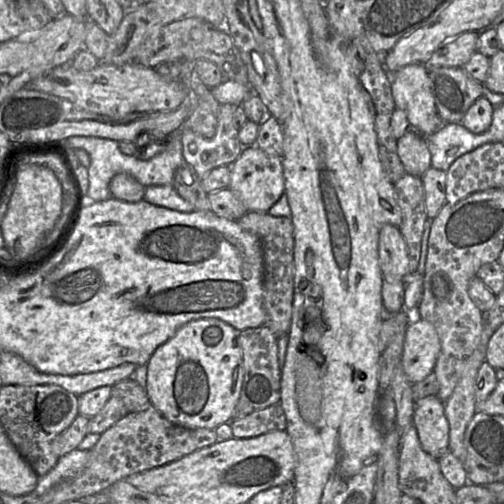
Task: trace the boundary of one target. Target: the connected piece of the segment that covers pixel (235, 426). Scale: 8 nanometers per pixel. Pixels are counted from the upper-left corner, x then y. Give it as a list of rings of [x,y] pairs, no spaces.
[[[280,403],[230,421],[232,435],[235,438],[250,438],[270,431],[284,431],[286,425],[285,412]]]

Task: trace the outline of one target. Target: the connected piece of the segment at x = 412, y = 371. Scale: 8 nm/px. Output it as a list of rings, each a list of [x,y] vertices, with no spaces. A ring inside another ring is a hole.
[[[419,316],[411,317],[407,327],[401,366],[412,384],[416,384],[435,367],[441,342],[433,324]]]

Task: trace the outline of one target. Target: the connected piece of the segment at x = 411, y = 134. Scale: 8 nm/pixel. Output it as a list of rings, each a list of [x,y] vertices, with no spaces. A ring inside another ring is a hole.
[[[412,129],[397,140],[399,158],[407,173],[422,177],[431,166],[426,138]]]

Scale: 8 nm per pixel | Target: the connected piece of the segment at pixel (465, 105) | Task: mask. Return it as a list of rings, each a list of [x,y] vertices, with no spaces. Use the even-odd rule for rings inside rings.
[[[440,67],[430,70],[429,78],[438,114],[446,123],[461,123],[469,108],[483,96],[484,84],[470,76],[463,67]]]

